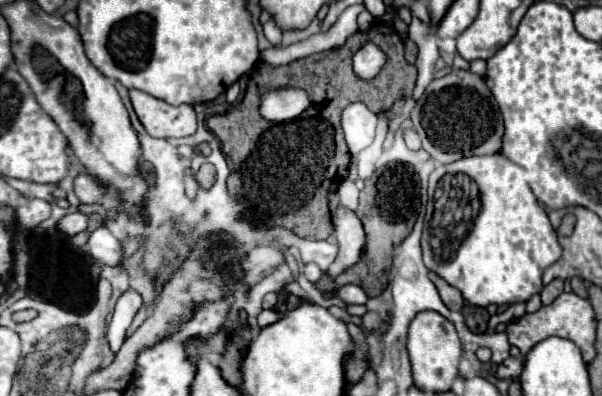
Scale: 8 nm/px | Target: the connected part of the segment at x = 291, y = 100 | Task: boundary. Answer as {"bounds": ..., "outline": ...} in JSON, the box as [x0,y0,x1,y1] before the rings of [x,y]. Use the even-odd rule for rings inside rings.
{"bounds":[259,87,311,123],"outline":[[[297,87],[271,89],[261,95],[259,115],[265,121],[281,123],[281,121],[291,121],[291,119],[299,117],[309,105],[311,105],[311,101],[309,101],[309,93],[305,89],[297,89]]]}

